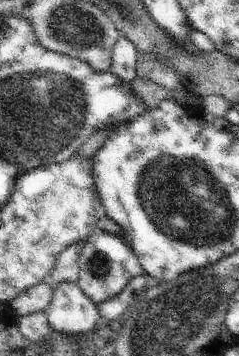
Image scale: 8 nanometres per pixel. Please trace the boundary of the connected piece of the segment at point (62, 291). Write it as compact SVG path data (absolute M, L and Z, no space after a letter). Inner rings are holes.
M60 283L53 289L48 321L52 331L66 335L88 335L101 322L96 304L77 283Z

